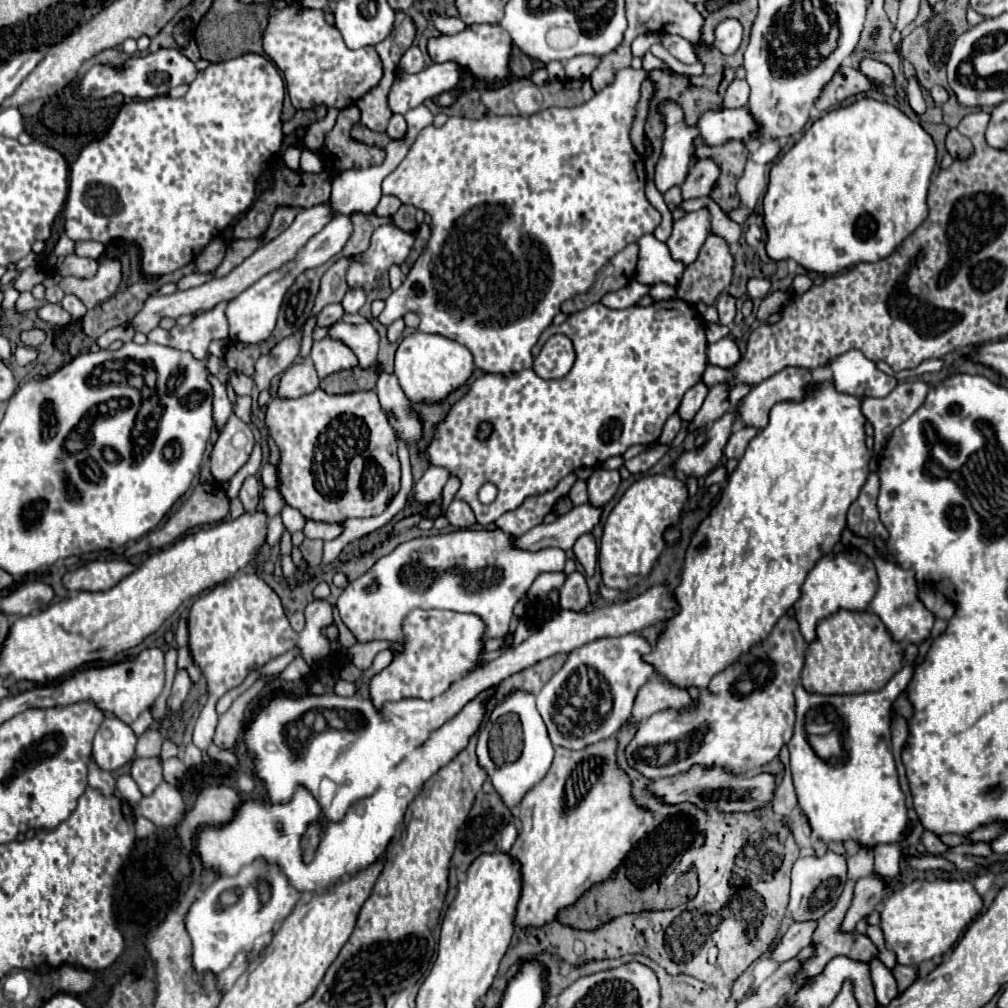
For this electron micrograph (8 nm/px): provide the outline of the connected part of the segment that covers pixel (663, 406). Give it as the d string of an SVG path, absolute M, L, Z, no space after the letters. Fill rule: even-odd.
M671 298L671 300L661 300L661 302L653 302L651 306L643 308L643 306L631 306L631 308L623 308L623 310L611 310L611 308L605 308L603 304L591 304L587 310L579 310L575 314L569 316L567 322L563 322L561 326L555 326L551 324L539 338L539 342L535 344L533 348L533 356L539 354L543 342L547 338L551 338L553 334L561 332L565 336L569 336L573 340L573 346L575 346L575 364L573 364L573 370L561 378L561 380L543 380L535 374L533 368L525 368L517 374L483 374L481 378L477 378L473 384L471 384L471 390L451 408L451 412L447 414L445 422L437 428L437 440L429 446L429 460L433 466L445 466L453 476L459 476L461 478L461 488L459 492L455 494L455 498L461 498L465 500L473 512L475 512L475 518L481 526L489 526L493 524L503 512L509 512L509 510L515 510L527 496L535 496L535 494L543 494L547 490L553 490L559 482L559 478L571 474L575 468L579 466L589 466L589 468L599 468L607 458L611 456L623 456L623 452L633 446L633 444L651 444L659 438L661 434L661 428L663 428L663 422L679 408L679 402L683 398L683 394L693 388L695 384L701 382L701 376L703 376L703 370L707 368L707 338L705 338L705 322L703 318L699 316L695 304L689 304L685 300L679 300L679 298ZM483 420L489 420L493 424L493 434L491 434L491 440L487 442L481 442L475 438L475 432L477 432L477 424L483 422ZM483 482L493 482L499 490L497 498L493 504L481 504L479 498L477 498L477 490Z

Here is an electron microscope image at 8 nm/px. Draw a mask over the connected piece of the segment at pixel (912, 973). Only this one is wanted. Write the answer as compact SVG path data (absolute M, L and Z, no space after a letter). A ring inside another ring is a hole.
M897 964L891 972L893 972L895 980L897 980L899 994L902 994L907 986L911 986L913 980L917 978L917 966L901 966L901 964Z

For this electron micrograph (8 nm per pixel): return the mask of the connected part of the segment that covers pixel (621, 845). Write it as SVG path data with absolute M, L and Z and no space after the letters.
M603 740L603 742L597 742L595 746L587 746L583 750L563 750L563 748L557 748L555 750L555 760L547 772L547 776L527 792L527 796L523 798L521 802L521 822L523 822L523 832L517 836L517 842L513 844L509 856L513 860L517 860L521 864L521 898L519 898L519 904L517 904L517 914L515 914L515 928L543 928L545 924L551 924L559 910L565 910L565 908L571 908L583 894L587 894L591 888L615 878L615 872L617 868L623 864L625 856L631 852L631 848L649 832L649 826L653 822L653 816L649 812L643 812L639 810L637 806L633 806L633 798L631 798L631 786L629 786L629 780L627 776L617 770L615 766L615 740Z

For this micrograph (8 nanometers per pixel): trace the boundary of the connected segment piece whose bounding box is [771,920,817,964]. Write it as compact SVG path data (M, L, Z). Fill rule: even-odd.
M805 920L805 922L791 924L791 928L781 938L777 948L771 952L771 958L777 960L779 964L785 962L787 958L793 958L803 946L807 946L811 942L815 928L817 928L817 920Z

